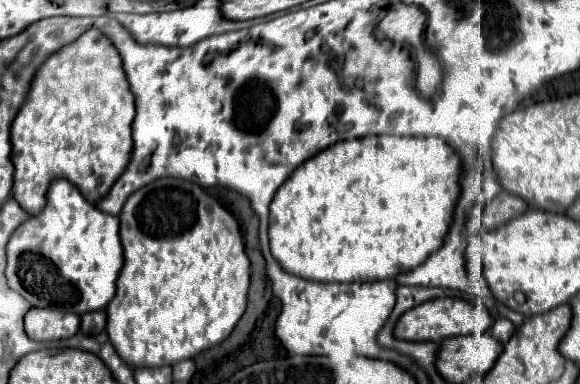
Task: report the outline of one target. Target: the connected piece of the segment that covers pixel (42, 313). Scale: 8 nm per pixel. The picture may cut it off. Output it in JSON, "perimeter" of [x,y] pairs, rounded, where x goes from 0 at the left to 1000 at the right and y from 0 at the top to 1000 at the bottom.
{"perimeter":[[[55,802],[41,823],[41,859],[62,891],[86,891],[128,875],[134,865],[134,844],[134,823],[90,813],[86,802]]]}

